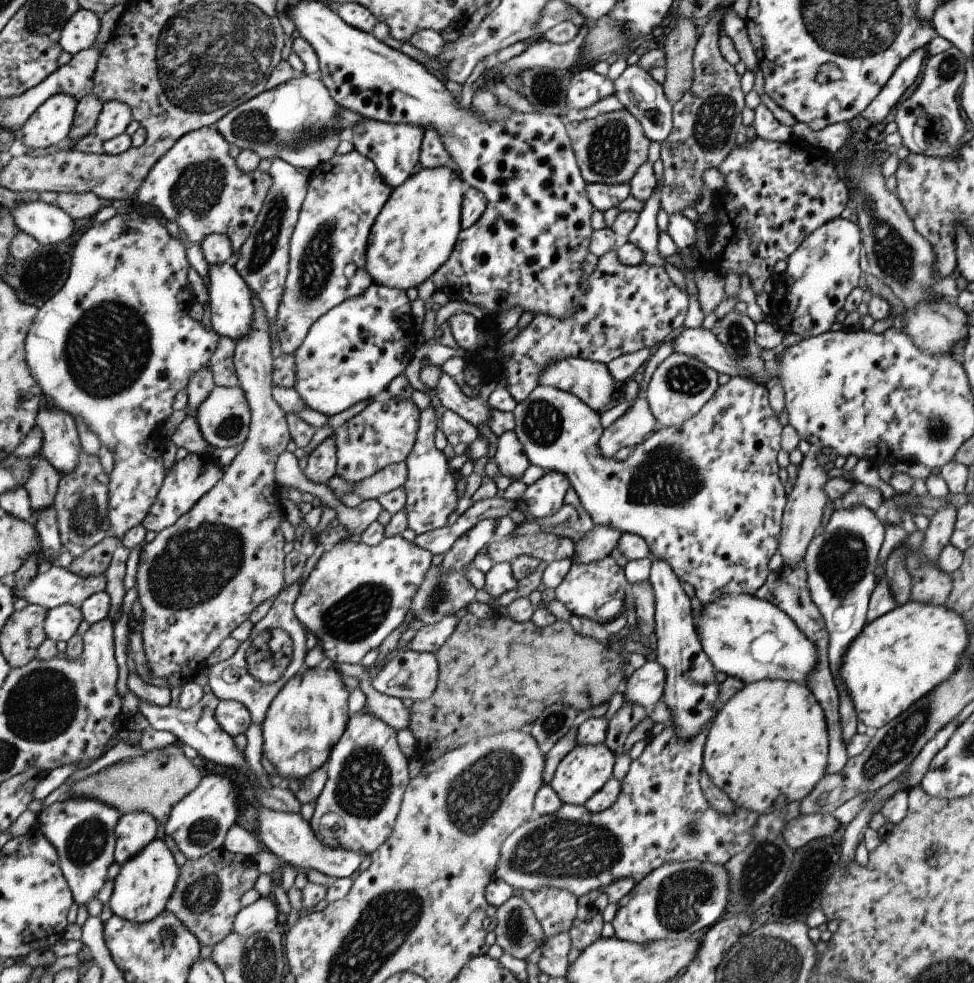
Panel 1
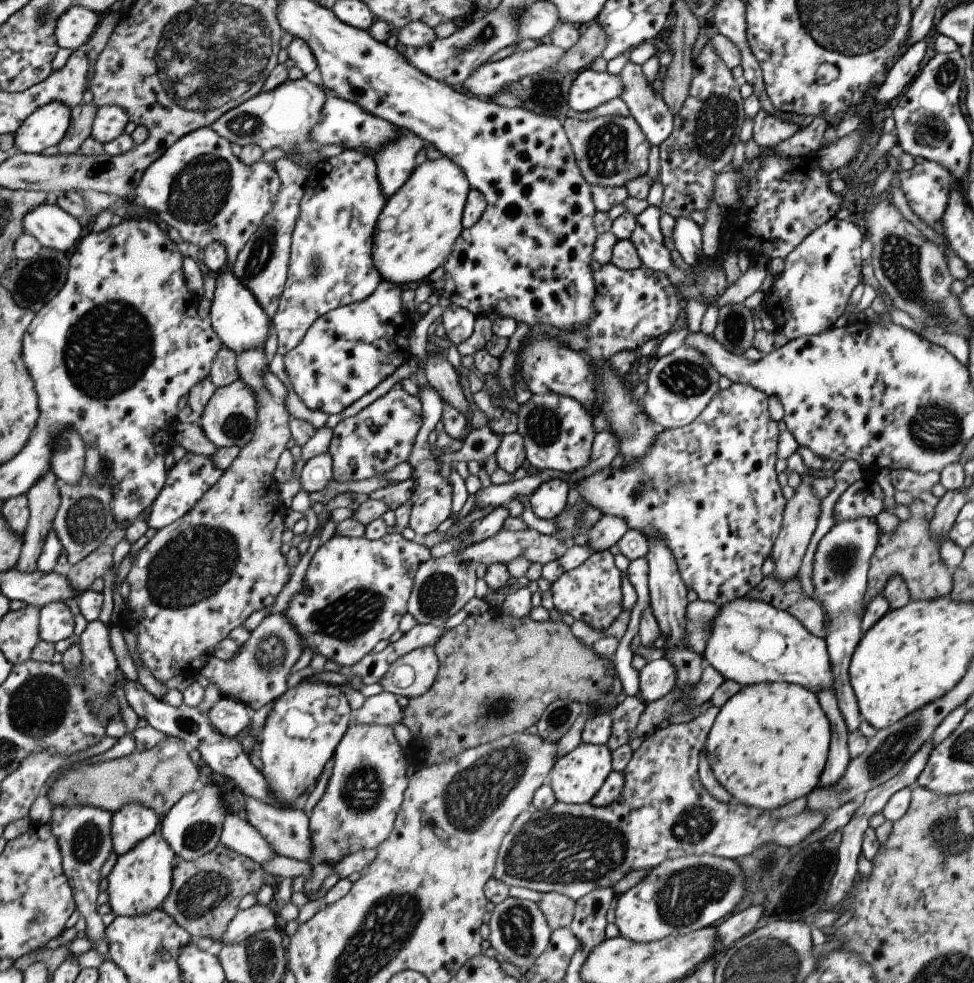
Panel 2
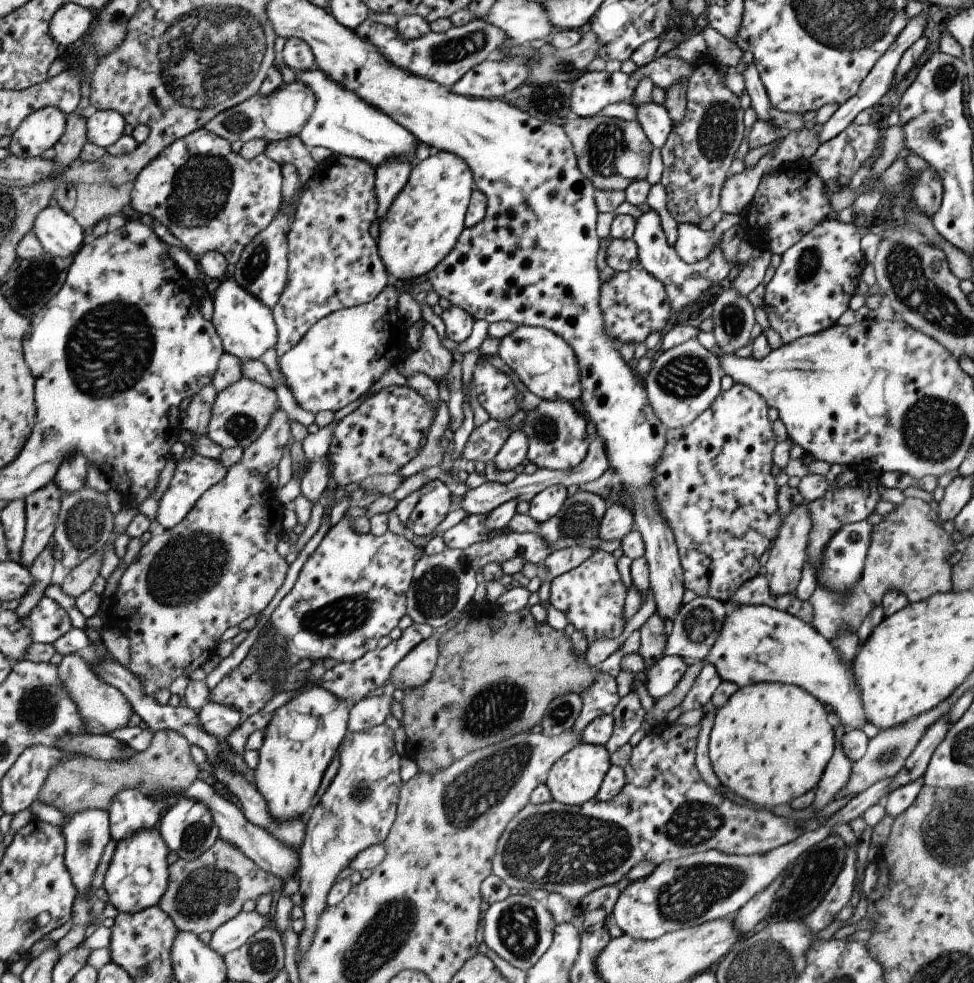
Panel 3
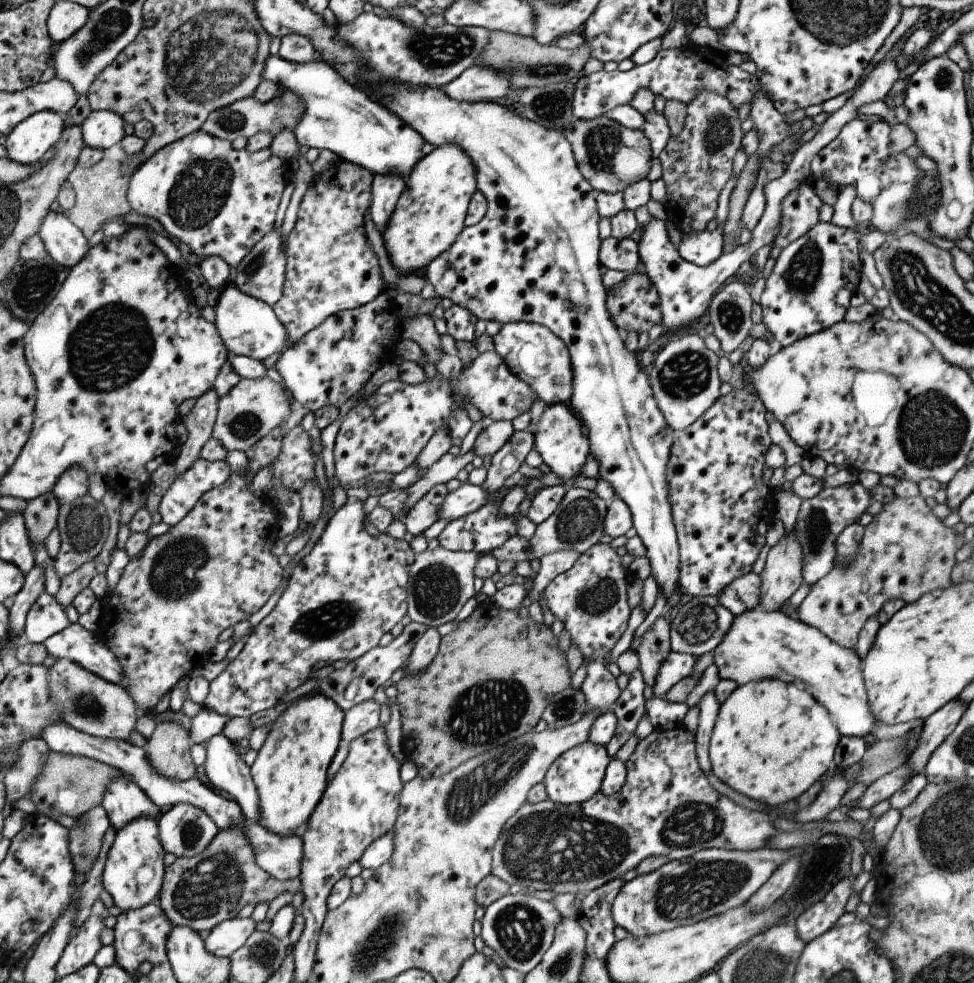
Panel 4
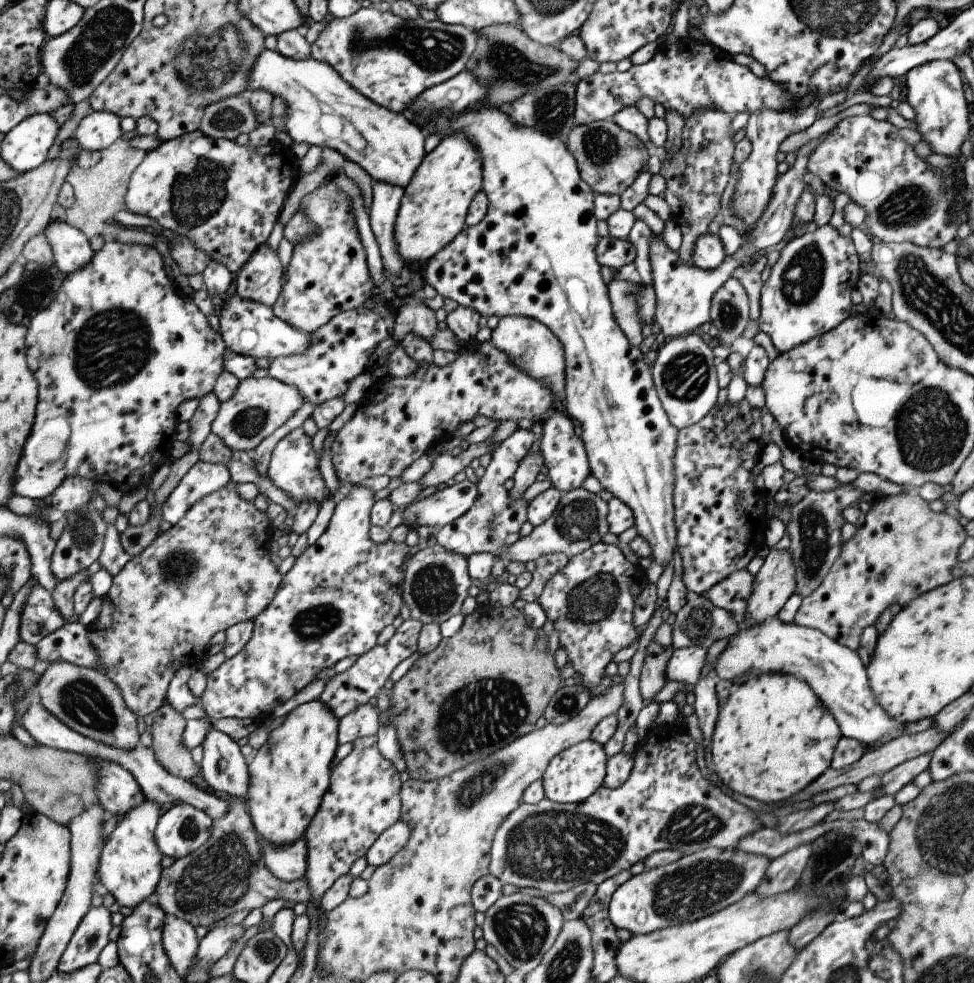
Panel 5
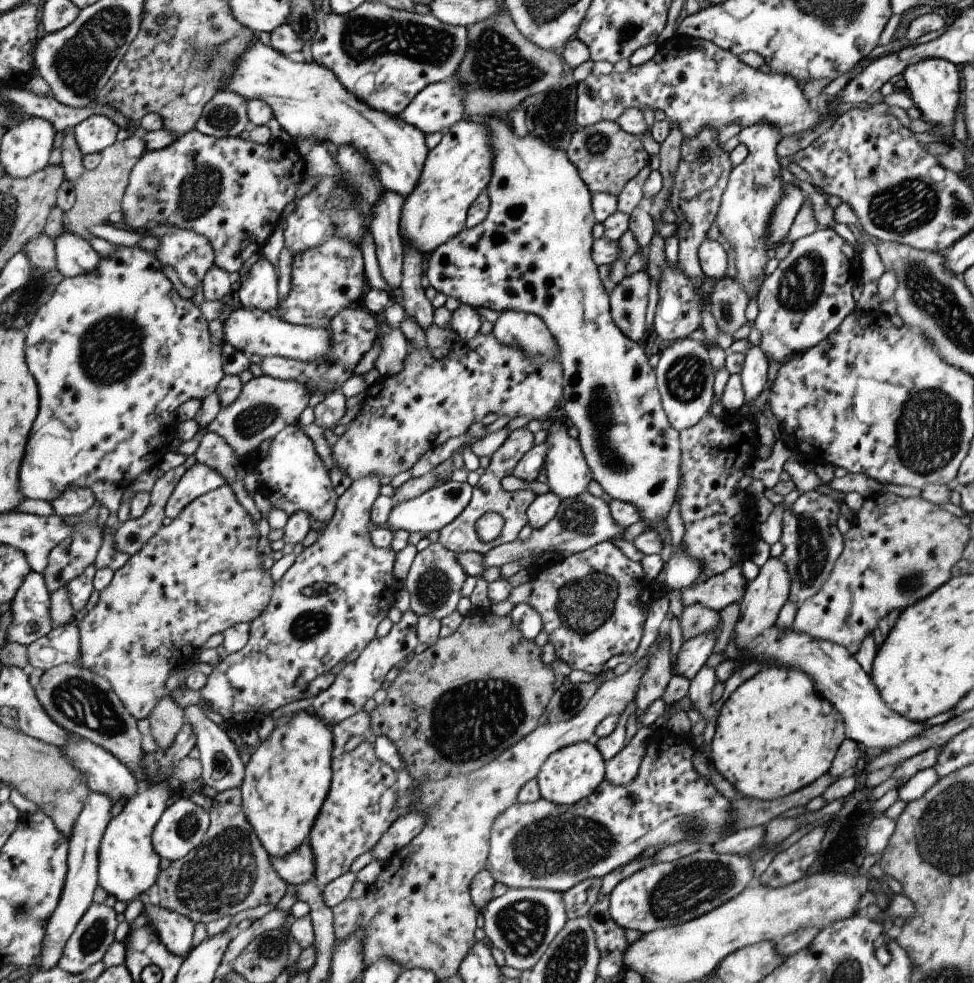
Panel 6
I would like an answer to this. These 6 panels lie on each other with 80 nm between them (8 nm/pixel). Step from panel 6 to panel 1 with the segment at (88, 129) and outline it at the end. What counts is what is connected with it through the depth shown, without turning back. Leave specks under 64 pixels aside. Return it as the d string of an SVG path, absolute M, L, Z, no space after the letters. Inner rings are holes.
M104 102L92 132L103 142L122 134L131 120L131 110L127 104Z

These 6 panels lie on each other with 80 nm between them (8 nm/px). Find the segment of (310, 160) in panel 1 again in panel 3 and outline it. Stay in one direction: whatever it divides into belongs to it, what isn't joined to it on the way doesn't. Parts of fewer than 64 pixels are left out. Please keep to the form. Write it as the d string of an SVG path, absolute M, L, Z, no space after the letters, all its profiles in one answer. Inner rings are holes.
M301 81L283 83L271 94L255 94L231 108L217 113L204 124L204 128L230 143L234 140L244 143L251 139L261 139L269 144L276 140L285 140L289 136L298 136L302 126L313 112L315 101L315 95L303 86Z

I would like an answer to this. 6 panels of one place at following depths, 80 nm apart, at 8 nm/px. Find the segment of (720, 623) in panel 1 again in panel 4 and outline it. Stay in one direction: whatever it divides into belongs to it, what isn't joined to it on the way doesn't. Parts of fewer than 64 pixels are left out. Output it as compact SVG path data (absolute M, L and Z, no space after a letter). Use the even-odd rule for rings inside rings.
M759 607L741 611L732 618L727 632L723 635L721 642L712 650L713 664L718 670L720 679L732 680L736 686L747 684L751 681L763 679L777 679L781 682L791 682L803 686L817 702L833 718L835 727L840 736L863 737L869 741L870 727L877 721L870 713L870 706L867 704L866 690L863 684L860 658L854 653L854 649L846 649L831 642L820 630L793 619L786 615L779 608L766 611Z

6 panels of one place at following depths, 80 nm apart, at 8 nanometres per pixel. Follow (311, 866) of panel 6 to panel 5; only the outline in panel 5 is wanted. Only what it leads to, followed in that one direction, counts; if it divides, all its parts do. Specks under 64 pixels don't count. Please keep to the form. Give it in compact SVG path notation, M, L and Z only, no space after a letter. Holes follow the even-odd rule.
M301 836L297 840L277 846L257 837L260 855L265 868L279 880L291 882L301 879L306 865L306 844Z

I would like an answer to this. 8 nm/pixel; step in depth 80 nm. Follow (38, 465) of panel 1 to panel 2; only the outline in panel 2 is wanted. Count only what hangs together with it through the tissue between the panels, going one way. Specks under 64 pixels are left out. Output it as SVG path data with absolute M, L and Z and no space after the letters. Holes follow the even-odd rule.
M51 470L27 494L30 502L30 521L24 532L22 557L16 566L19 572L34 573L38 570L45 539L53 529L53 521L62 498L58 476Z

